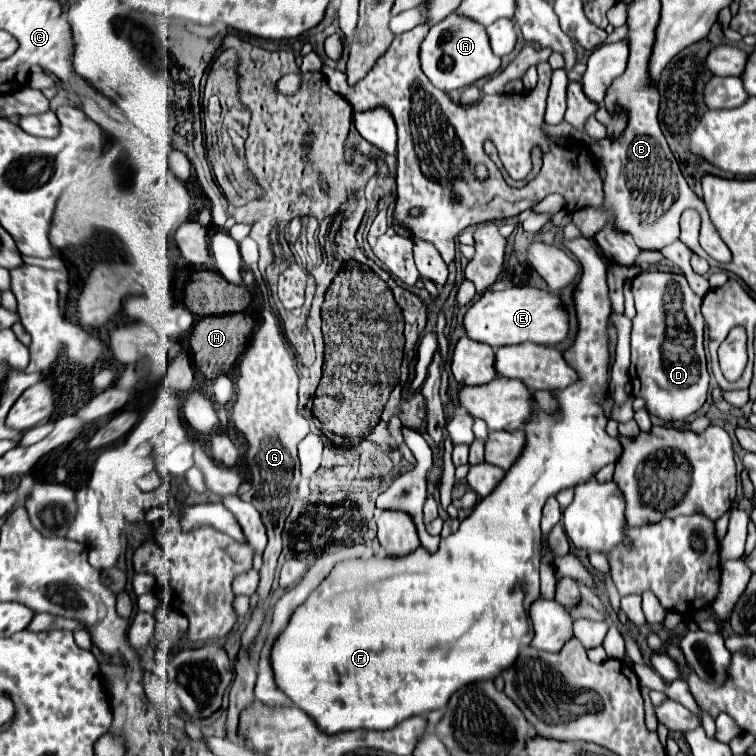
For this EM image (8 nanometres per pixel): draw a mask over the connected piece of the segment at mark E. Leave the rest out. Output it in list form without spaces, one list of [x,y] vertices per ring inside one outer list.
[[[517,286],[501,292],[487,290],[481,298],[477,298],[465,314],[465,330],[477,342],[487,342],[491,348],[511,346],[511,344],[543,344],[557,346],[569,336],[569,314],[557,294],[551,294],[541,288]]]

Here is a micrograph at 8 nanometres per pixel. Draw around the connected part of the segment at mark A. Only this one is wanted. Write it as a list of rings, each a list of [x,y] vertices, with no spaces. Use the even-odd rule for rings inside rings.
[[[453,12],[445,20],[441,20],[441,24],[433,24],[429,34],[425,36],[421,44],[421,68],[435,88],[451,92],[499,72],[501,58],[491,52],[489,36],[483,24],[477,24],[475,20],[457,16]]]

